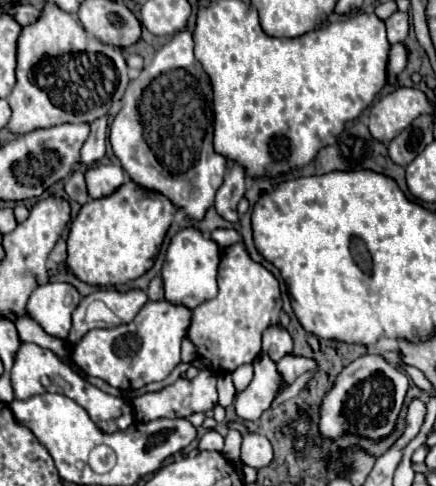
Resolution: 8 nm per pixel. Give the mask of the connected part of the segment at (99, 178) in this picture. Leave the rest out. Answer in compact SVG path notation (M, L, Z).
M95 164L85 172L87 192L91 198L101 198L117 190L125 182L125 172L117 164Z

